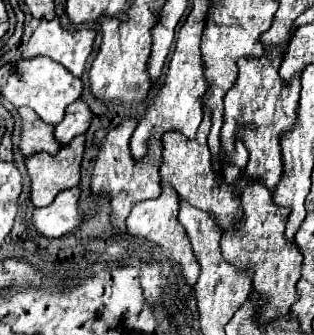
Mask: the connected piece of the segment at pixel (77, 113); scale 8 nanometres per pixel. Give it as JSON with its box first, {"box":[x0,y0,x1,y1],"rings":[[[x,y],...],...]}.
{"box":[55,100,93,146],"rings":[[[77,100],[77,102],[69,104],[65,110],[65,118],[55,126],[55,140],[59,140],[59,144],[65,146],[75,136],[85,134],[91,124],[91,116],[93,114],[85,102]]]}

